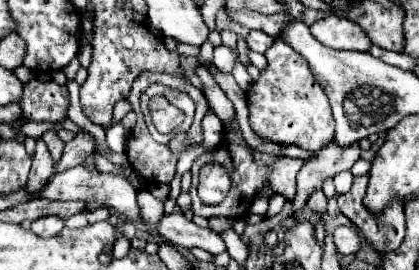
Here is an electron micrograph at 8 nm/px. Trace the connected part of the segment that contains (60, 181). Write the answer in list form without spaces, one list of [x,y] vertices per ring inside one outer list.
[[[78,165],[74,169],[68,169],[68,171],[62,171],[62,173],[54,173],[46,181],[46,185],[38,193],[34,193],[34,199],[86,201],[86,203],[96,201],[96,205],[106,205],[106,207],[112,207],[114,211],[118,211],[120,215],[126,215],[126,219],[130,219],[132,223],[142,221],[138,205],[136,205],[136,189],[130,185],[130,181],[124,175],[110,175],[110,173],[88,171],[82,165]]]

